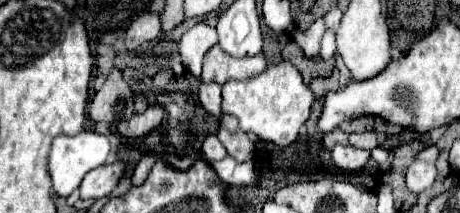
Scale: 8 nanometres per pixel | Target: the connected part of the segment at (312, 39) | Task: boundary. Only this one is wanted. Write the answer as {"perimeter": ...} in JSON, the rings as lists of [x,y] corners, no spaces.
{"perimeter":[[[317,18],[307,30],[295,32],[292,35],[292,40],[300,46],[307,57],[312,58],[319,54],[320,42],[325,30],[327,30],[325,18]]]}

